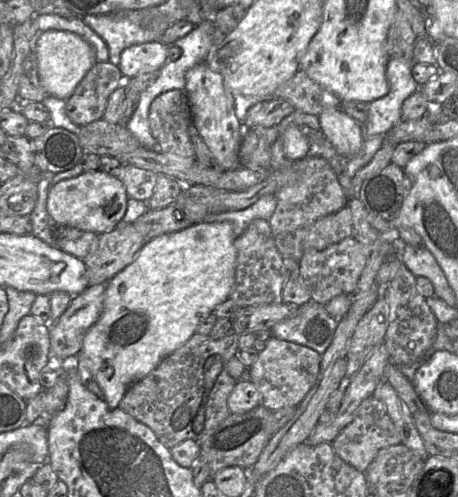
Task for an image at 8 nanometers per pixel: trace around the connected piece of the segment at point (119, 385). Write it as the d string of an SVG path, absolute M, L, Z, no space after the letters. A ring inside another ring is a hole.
M199 222L181 231L163 234L146 242L140 249L135 259L106 283L103 298L102 312L98 320L87 330L78 356L86 360L86 365L94 375L96 381L104 392L107 404L119 407L128 388L136 381L151 373L167 356L184 345L195 333L203 317L213 313L213 310L226 301L231 294L235 282L237 252L234 245L235 235L230 222Z

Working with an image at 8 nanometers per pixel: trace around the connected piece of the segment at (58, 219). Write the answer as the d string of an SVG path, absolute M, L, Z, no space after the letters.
M97 170L62 180L51 186L47 197L47 212L56 225L67 225L96 234L114 230L121 225L127 210L125 185L107 172Z

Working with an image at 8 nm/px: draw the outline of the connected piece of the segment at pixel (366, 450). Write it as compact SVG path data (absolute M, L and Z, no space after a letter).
M372 395L363 402L353 421L342 430L331 444L342 460L358 471L366 473L380 450L402 443L401 436L389 416L385 404Z

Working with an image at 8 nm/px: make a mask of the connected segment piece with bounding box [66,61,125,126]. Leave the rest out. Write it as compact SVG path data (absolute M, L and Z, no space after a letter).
M110 61L96 62L78 84L73 94L66 100L68 117L79 126L102 119L111 94L122 85L123 80L125 79L118 66Z

